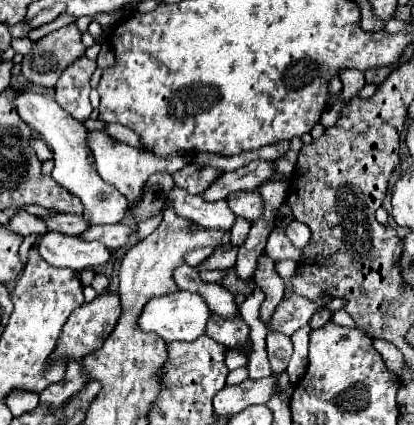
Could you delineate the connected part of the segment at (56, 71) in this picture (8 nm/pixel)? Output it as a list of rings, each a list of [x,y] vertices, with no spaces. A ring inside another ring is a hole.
[[[69,24],[41,40],[23,58],[23,76],[39,86],[55,86],[69,62],[75,62],[85,54],[81,32],[75,24]]]

